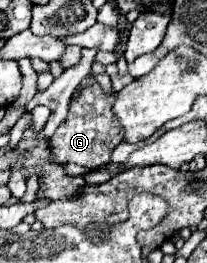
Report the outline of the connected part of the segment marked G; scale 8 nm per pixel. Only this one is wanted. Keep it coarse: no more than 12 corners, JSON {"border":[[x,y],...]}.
{"border":[[82,81],[50,137],[54,163],[98,169],[124,139],[114,97]]}

